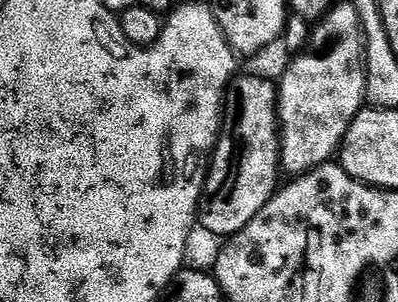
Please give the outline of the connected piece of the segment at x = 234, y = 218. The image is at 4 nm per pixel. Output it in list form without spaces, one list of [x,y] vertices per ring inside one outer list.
[[[238,76],[226,93],[222,131],[211,155],[209,174],[198,206],[198,224],[220,239],[227,239],[242,230],[270,201],[279,187],[277,179],[281,160],[276,108],[276,84],[261,77]]]

